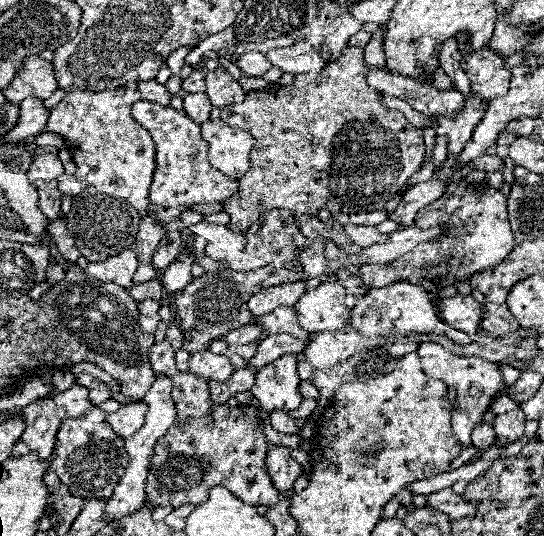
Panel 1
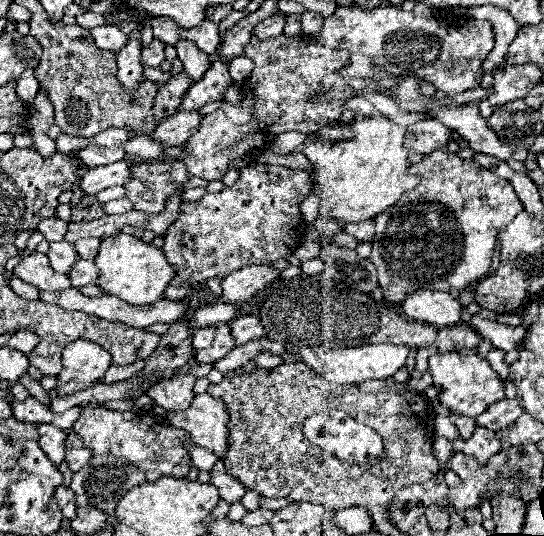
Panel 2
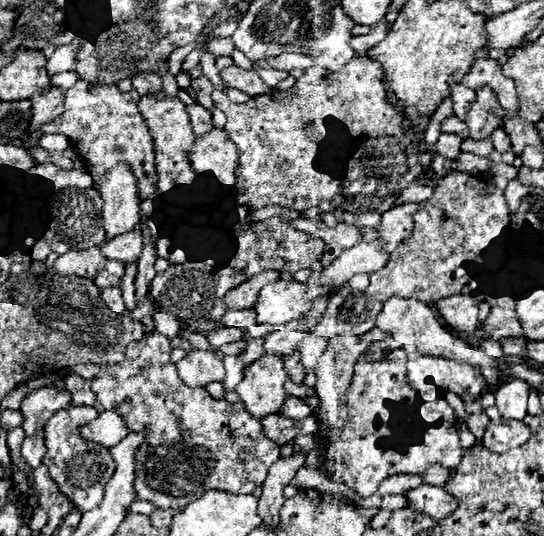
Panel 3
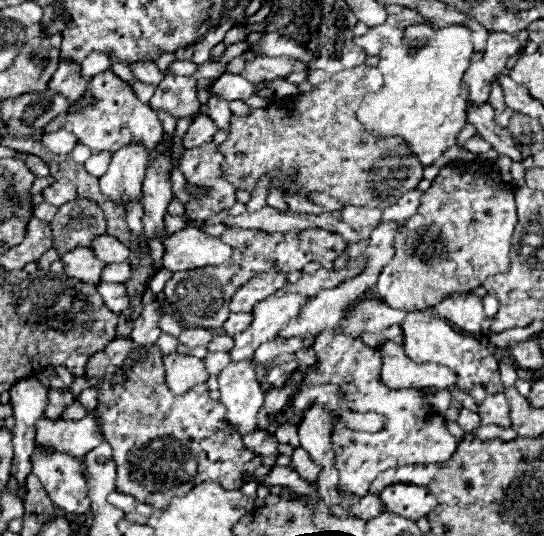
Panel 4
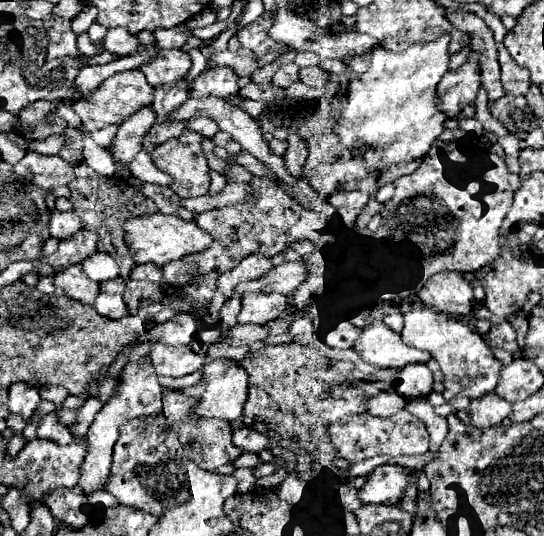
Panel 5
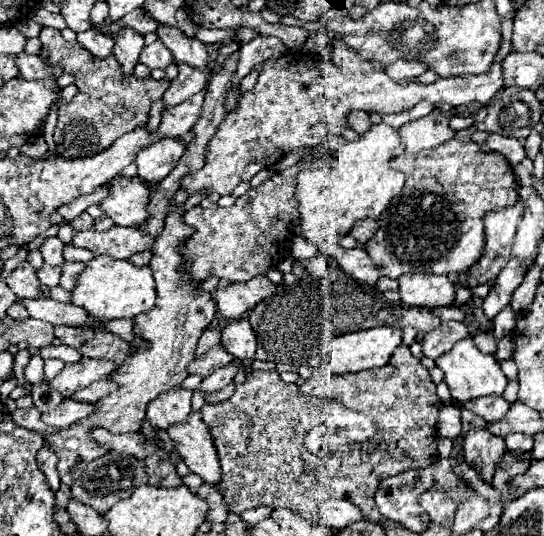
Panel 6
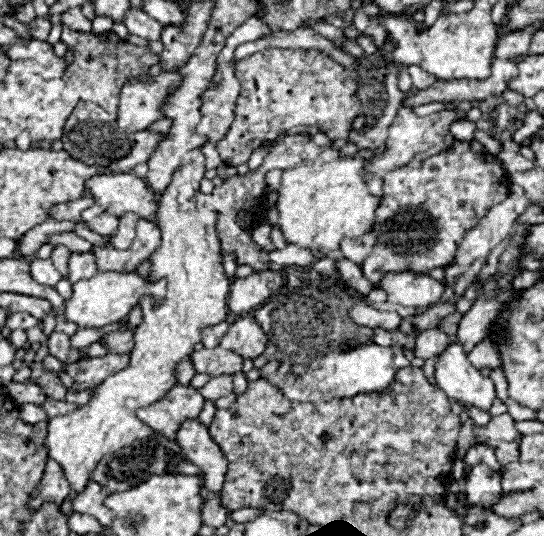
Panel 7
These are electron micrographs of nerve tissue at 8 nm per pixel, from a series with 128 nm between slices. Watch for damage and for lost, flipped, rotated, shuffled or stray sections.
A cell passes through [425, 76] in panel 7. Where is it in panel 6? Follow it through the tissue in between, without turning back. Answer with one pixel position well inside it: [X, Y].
[400, 71]

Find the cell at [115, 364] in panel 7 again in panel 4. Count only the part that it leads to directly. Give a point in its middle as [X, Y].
[74, 412]

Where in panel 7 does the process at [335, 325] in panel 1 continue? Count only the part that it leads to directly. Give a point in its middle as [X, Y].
[244, 337]

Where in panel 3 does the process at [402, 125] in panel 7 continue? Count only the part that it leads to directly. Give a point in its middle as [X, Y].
[508, 30]

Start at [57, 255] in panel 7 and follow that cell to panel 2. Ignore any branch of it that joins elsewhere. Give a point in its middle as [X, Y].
[54, 229]

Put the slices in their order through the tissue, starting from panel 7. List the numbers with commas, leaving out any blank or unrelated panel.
7, 6, 2, 5, 4, 3, 1

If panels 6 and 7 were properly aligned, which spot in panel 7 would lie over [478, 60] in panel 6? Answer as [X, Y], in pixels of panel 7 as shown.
[467, 62]

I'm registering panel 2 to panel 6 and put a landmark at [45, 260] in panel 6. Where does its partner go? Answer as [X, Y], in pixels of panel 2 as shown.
[46, 248]

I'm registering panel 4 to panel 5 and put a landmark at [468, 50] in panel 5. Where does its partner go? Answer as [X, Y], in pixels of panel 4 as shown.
[473, 66]

